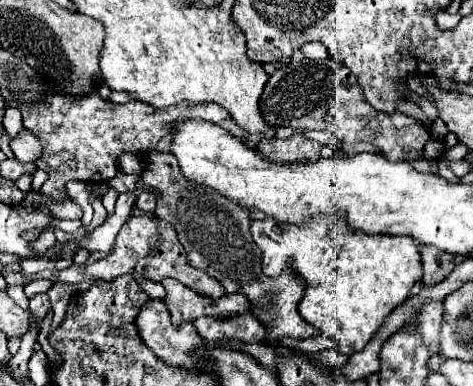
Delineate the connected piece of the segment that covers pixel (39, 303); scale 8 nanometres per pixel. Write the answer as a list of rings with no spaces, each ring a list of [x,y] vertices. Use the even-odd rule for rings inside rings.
[[[36,294],[36,296],[32,296],[32,298],[30,298],[30,310],[32,310],[32,314],[38,318],[38,322],[42,322],[42,320],[44,320],[44,316],[46,316],[48,308],[50,308],[48,294]]]

